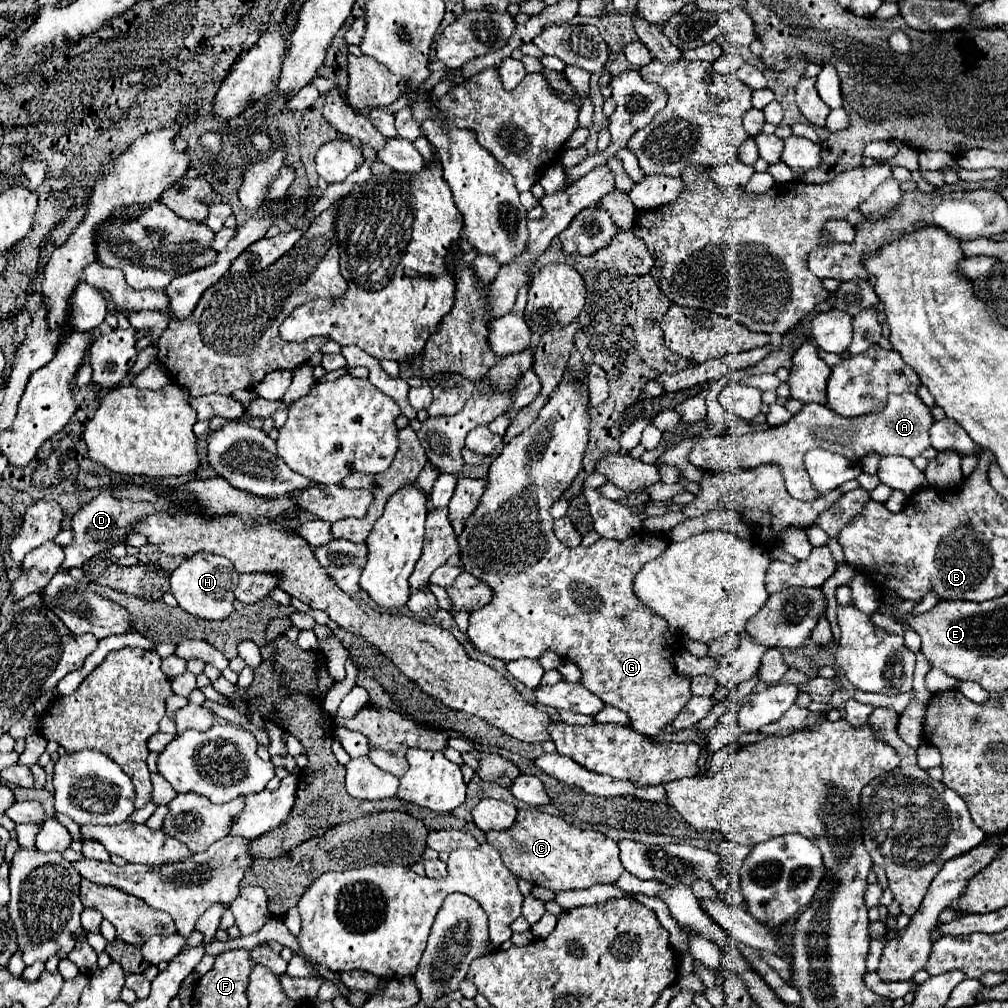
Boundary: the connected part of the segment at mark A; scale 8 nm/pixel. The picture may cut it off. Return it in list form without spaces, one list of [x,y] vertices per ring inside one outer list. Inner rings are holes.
[[[890,394],[888,402],[882,410],[870,412],[856,418],[836,416],[824,404],[804,404],[804,408],[790,418],[790,422],[768,428],[762,432],[752,432],[744,436],[724,434],[706,438],[696,444],[690,452],[688,460],[696,468],[704,472],[722,472],[722,470],[752,470],[762,464],[776,464],[786,482],[786,490],[790,496],[802,501],[812,501],[818,498],[810,477],[804,468],[804,454],[812,448],[822,448],[834,454],[840,454],[848,460],[862,460],[866,454],[876,452],[880,456],[906,456],[916,458],[926,448],[930,448],[930,426],[934,424],[932,410],[920,400],[918,394]]]

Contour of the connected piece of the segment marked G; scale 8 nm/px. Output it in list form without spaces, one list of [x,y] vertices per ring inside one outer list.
[[[568,370],[552,392],[550,400],[540,410],[538,420],[514,436],[502,454],[490,464],[486,492],[476,508],[476,514],[464,522],[464,532],[458,538],[462,566],[484,580],[492,590],[492,602],[470,614],[468,638],[482,654],[504,662],[516,658],[540,658],[544,650],[554,650],[564,660],[574,662],[582,670],[582,684],[606,704],[624,710],[630,716],[630,726],[646,736],[658,736],[690,702],[690,678],[680,676],[672,664],[676,648],[682,648],[682,638],[668,630],[668,622],[642,606],[634,592],[634,576],[640,568],[664,552],[670,540],[664,534],[642,530],[626,540],[600,538],[592,546],[566,548],[556,538],[550,516],[550,506],[562,496],[582,468],[584,450],[590,434],[588,386],[574,378]]]

